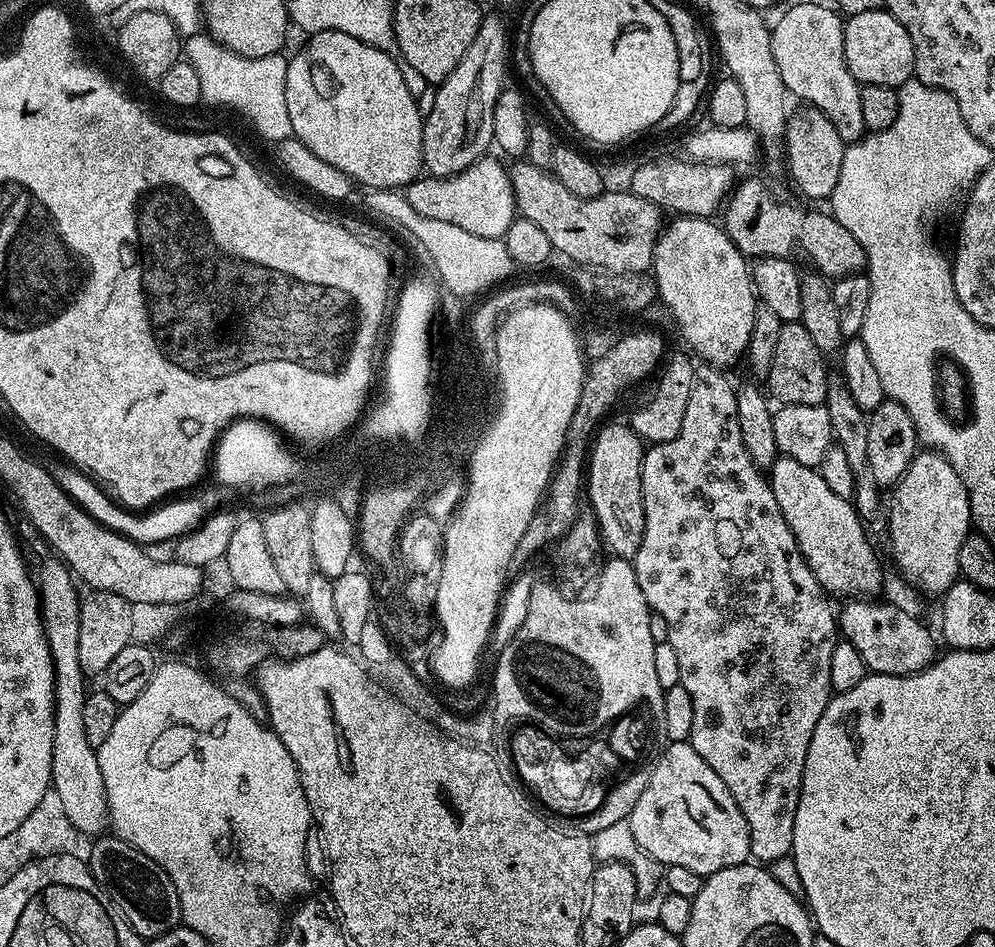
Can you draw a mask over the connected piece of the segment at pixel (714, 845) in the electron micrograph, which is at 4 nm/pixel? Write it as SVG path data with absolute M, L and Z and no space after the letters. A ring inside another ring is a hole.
M691 743L667 746L659 753L660 761L651 765L646 790L628 815L638 846L663 866L686 866L703 877L745 863L750 856L750 834L726 782L706 766Z

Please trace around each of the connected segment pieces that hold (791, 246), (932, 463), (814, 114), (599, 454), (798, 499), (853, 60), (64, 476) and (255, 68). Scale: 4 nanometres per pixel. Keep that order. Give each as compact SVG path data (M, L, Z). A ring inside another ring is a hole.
M744 180L733 187L722 208L722 227L745 258L795 257L796 248L825 278L854 276L865 271L868 255L853 229L842 226L827 211L807 212L776 200L776 192L764 180Z
M920 450L891 492L892 509L888 512L888 534L901 572L922 592L947 592L949 586L955 584L960 576L958 550L962 550L962 542L973 527L968 491L962 478L958 478L954 466L950 466L948 459L939 452Z
M800 106L787 117L782 152L788 155L788 172L796 183L796 188L812 200L827 201L831 197L834 185L838 182L838 170L842 168L842 158L846 145L838 138L838 130L830 123L830 118L822 110L811 106Z
M605 423L603 427L595 433L594 439L590 444L590 457L592 456L592 461L588 464L588 493L586 493L586 499L590 505L590 511L596 515L596 524L600 527L600 538L603 547L605 549L609 548L609 550L612 551L609 553L611 553L613 557L621 560L632 560L638 554L638 546L642 546L642 534L644 533L644 503L642 502L642 478L640 477L640 467L644 461L644 453L646 448L640 437L632 431L631 427L629 427L627 423L607 424L608 423Z
M781 455L770 469L770 483L774 490L774 498L778 498L778 510L782 510L782 518L786 518L786 526L794 534L798 542L798 550L814 570L814 578L822 585L829 597L844 596L843 598L872 598L884 584L884 568L880 565L880 556L876 553L874 545L868 541L868 534L864 530L862 517L856 511L853 501L846 498L838 498L822 474L815 467L796 462L794 458Z
M884 8L866 10L866 14L854 14L844 20L844 53L846 66L859 84L873 84L899 89L907 80L913 79L914 42L906 34L906 26Z
M76 466L67 467L55 469L54 475L62 486L62 490L66 490L66 494L70 494L72 501L75 504L81 504L101 526L110 528L113 532L119 532L120 535L135 540L141 546L156 544L160 540L175 541L197 528L207 516L211 516L218 508L215 494L208 492L205 496L185 495L183 498L172 498L143 514L137 514L117 503L89 473ZM184 498L185 500L180 500Z
M197 34L183 41L182 56L198 74L202 86L200 99L205 105L217 104L220 108L241 112L264 140L279 142L292 136L290 110L286 110L287 55L246 58L222 46L210 35Z

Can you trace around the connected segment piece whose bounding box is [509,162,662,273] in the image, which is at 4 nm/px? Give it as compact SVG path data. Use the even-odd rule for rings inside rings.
M516 162L509 171L516 211L523 219L534 222L550 238L553 248L569 254L570 258L578 263L599 265L612 272L642 272L647 273L652 267L652 259L656 256L656 243L662 231L660 216L662 210L646 198L638 198L630 190L624 192L604 191L600 196L580 200L578 194L570 194L562 182L549 174L545 169L527 162Z

